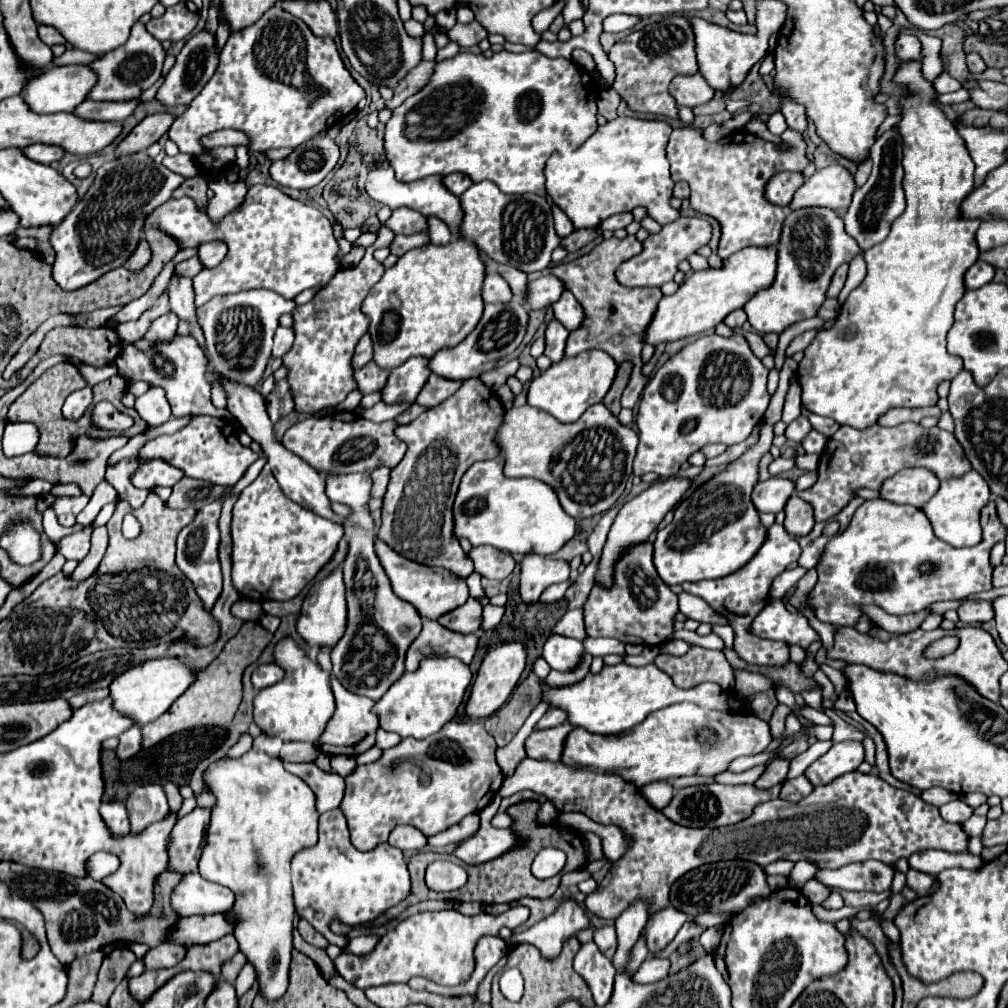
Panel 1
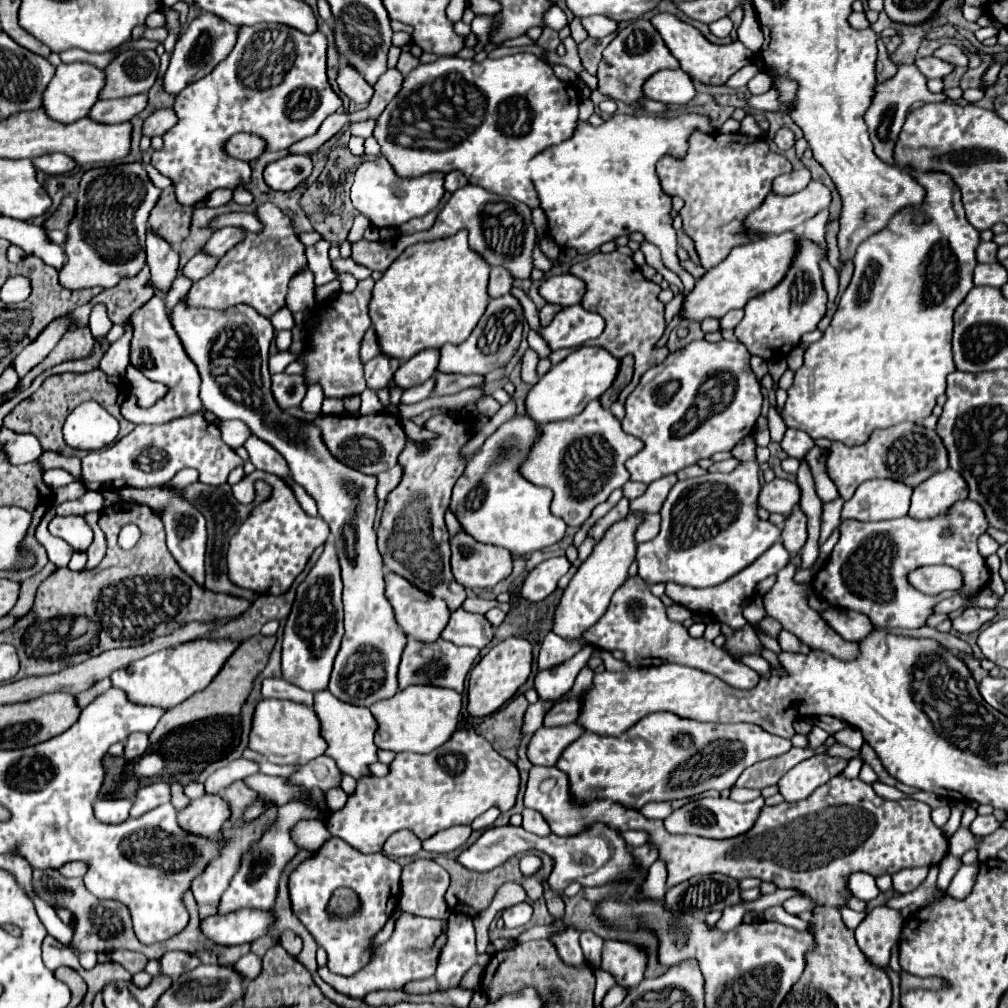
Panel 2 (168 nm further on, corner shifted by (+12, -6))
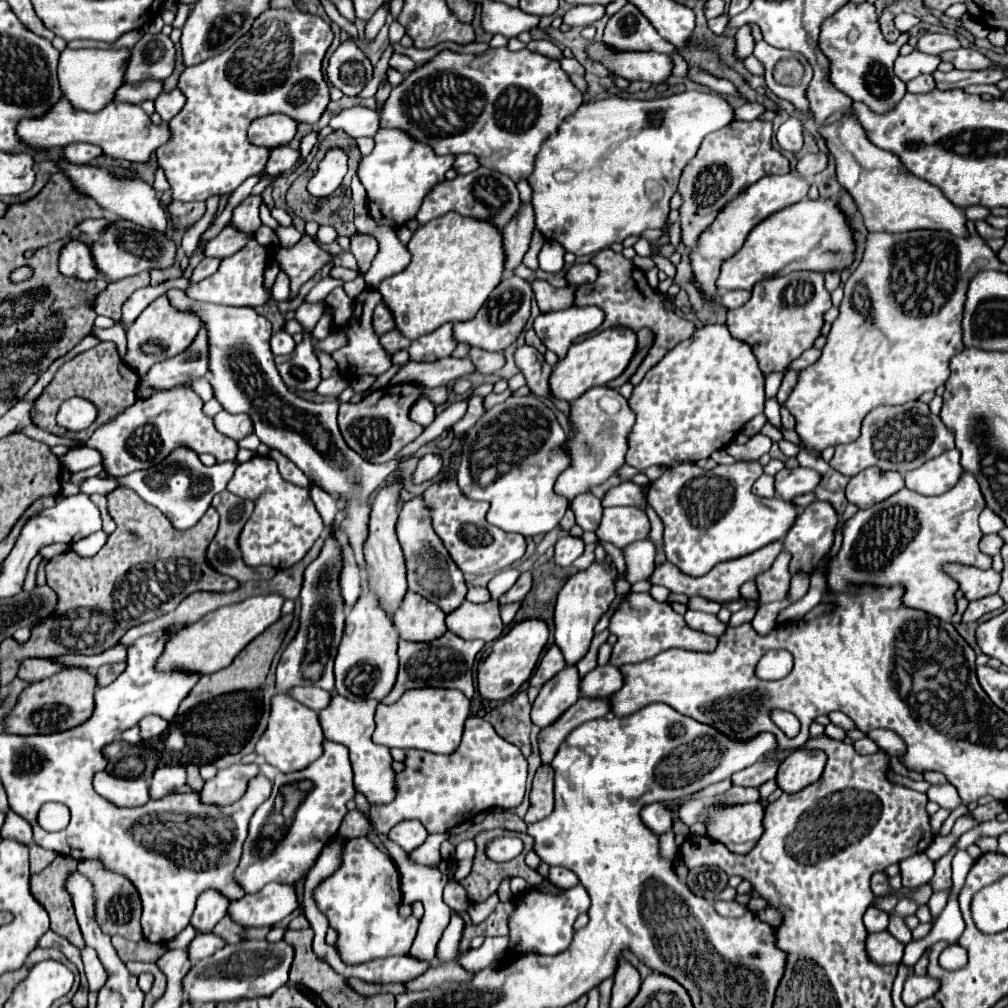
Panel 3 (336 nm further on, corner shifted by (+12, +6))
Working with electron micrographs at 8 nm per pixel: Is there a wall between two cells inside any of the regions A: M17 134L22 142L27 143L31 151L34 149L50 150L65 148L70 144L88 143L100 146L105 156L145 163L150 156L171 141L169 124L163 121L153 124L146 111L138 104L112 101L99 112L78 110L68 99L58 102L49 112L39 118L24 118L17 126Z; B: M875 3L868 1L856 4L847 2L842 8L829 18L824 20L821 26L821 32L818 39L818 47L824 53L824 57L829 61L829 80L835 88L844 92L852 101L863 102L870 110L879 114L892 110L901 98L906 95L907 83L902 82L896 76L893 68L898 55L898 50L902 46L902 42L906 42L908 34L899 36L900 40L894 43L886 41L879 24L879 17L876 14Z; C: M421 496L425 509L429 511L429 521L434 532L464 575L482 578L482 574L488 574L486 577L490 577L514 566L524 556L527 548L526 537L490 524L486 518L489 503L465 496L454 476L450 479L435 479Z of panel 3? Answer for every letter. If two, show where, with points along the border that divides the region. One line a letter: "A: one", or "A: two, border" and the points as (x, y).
A: one
B: one
C: one

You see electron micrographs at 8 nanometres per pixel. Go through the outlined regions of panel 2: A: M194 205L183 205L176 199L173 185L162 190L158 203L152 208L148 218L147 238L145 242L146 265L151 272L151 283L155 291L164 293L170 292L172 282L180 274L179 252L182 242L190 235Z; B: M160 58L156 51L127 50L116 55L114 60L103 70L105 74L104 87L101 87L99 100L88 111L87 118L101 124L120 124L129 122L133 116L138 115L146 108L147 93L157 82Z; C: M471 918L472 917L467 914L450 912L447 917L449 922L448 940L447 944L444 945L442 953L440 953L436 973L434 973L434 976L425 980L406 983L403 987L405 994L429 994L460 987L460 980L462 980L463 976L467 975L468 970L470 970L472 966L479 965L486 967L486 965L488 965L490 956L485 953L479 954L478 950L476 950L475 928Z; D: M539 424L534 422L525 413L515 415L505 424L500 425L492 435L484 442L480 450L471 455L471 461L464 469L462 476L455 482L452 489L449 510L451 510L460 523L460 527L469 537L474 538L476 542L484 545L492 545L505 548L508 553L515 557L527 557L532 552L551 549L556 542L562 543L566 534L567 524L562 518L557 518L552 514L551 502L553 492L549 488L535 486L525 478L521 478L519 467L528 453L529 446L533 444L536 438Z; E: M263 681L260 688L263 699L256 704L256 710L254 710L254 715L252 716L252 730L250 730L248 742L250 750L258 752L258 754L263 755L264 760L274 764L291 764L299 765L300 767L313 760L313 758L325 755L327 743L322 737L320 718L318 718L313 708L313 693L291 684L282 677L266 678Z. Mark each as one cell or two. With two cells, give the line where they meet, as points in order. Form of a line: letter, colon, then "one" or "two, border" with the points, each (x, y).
A: two, border (149, 231), (161, 237), (178, 253)
B: two, border (146, 93), (122, 97), (99, 99)
C: one
D: one
E: two, border (263, 698), (285, 698), (308, 703), (312, 706)

